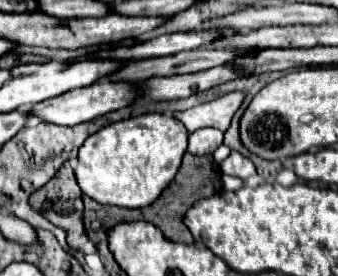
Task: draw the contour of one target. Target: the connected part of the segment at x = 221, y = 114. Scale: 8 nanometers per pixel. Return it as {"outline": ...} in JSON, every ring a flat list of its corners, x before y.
{"outline":[[230,92,212,102,198,104,184,112,176,112,174,118,178,118,186,126,188,132,194,132,194,130,206,128,206,126,214,126,214,128,226,132,232,116,240,108,242,100,244,100,242,92]]}

